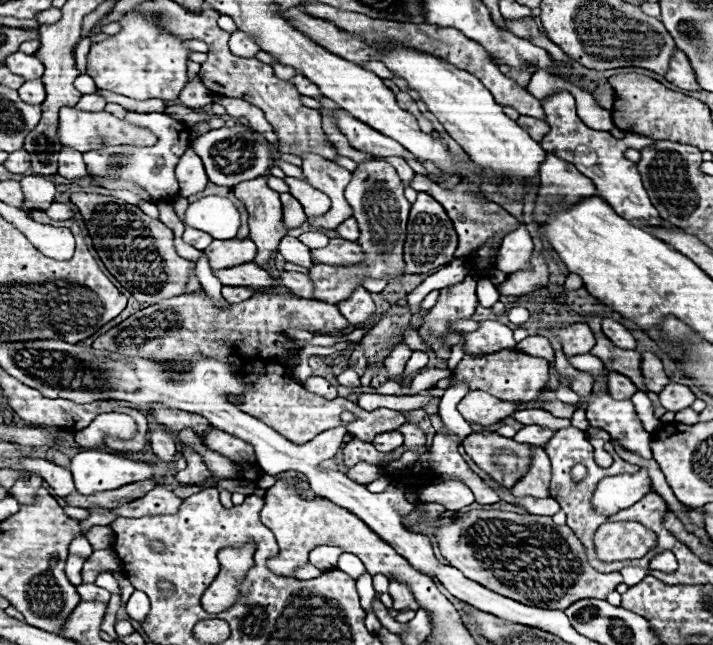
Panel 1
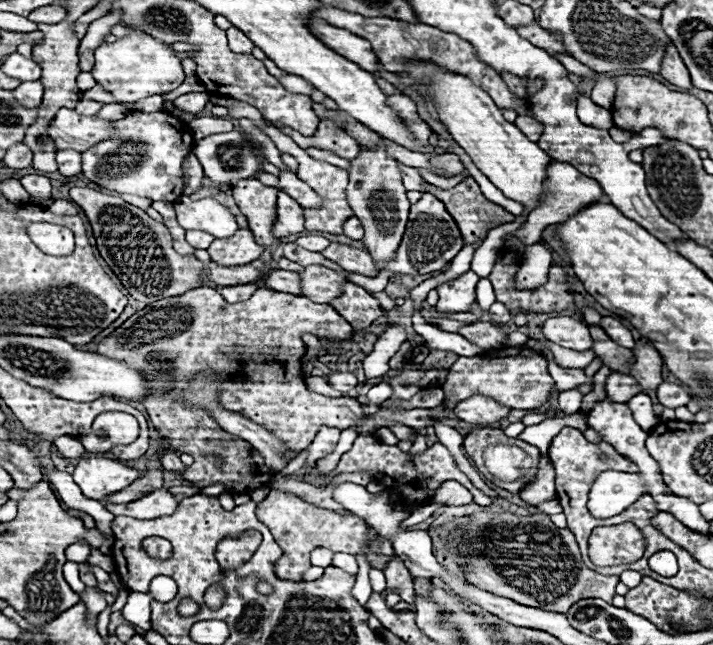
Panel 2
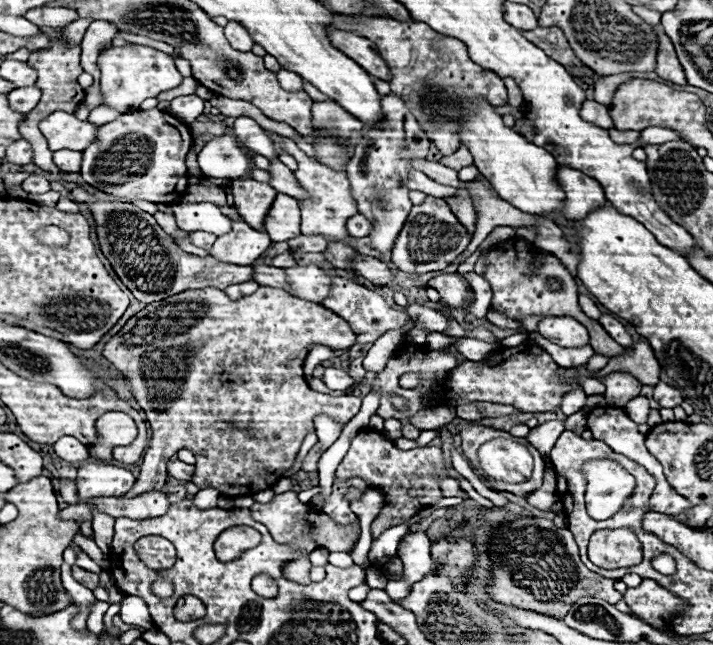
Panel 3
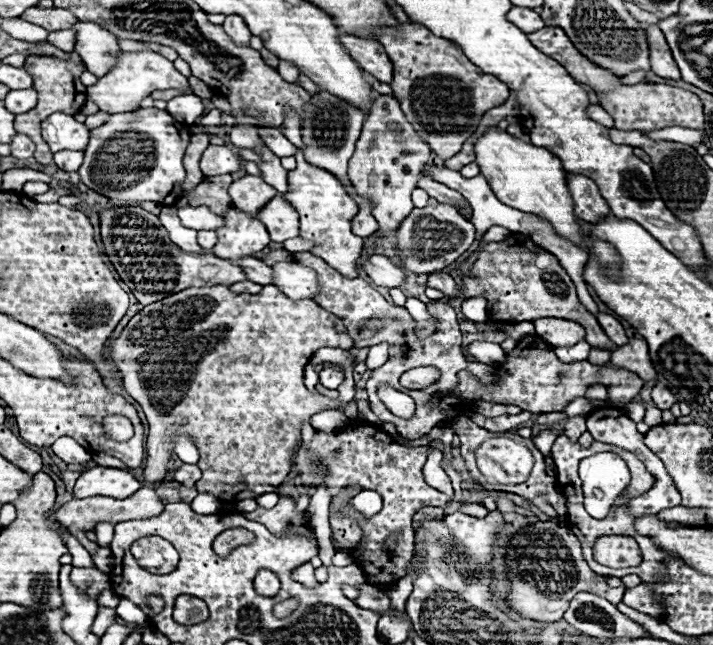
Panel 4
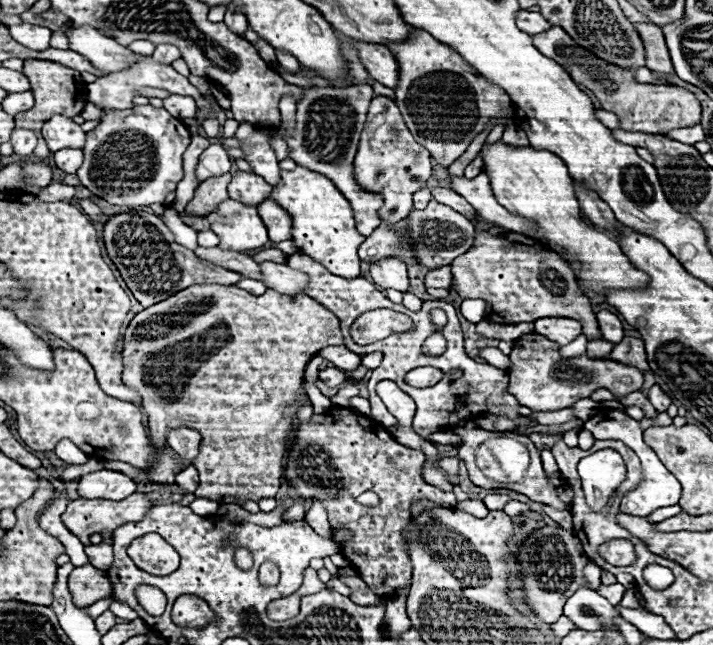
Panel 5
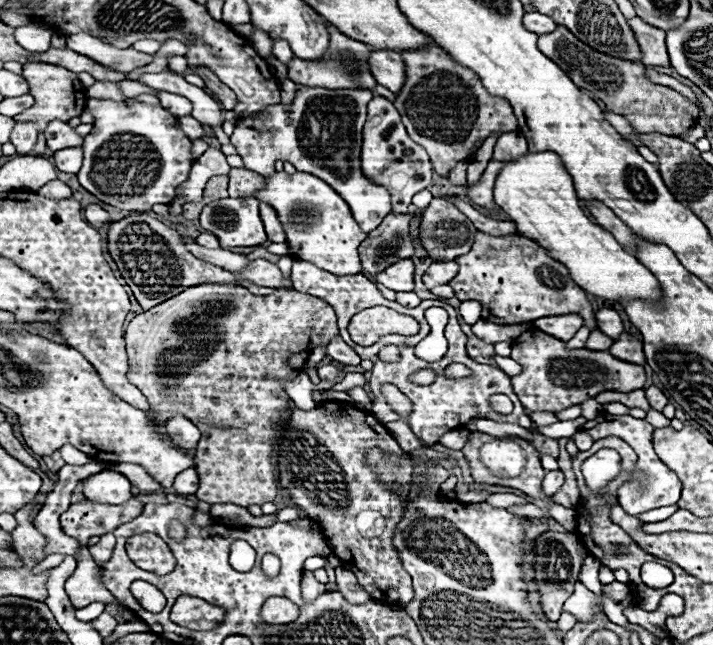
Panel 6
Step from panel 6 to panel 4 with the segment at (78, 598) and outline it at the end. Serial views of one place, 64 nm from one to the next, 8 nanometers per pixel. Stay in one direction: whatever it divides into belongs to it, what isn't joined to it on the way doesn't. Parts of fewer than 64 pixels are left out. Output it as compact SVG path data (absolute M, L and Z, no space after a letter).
M72 568L70 582L78 590L86 592L86 596L90 596L90 598L96 598L98 594L102 594L104 590L110 588L108 576L96 568Z

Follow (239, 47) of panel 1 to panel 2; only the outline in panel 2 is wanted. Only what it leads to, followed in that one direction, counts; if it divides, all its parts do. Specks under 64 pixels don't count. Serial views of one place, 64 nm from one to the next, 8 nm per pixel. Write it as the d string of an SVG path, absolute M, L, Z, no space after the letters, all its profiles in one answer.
M228 28L226 30L226 34L228 34L228 44L230 44L230 50L234 50L236 54L250 54L252 52L252 48L254 48L254 44L238 30L238 28Z

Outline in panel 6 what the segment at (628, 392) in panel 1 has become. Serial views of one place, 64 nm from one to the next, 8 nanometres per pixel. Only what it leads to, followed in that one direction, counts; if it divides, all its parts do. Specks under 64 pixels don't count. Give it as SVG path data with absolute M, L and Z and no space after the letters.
M536 328L514 340L512 360L522 366L522 374L512 378L512 388L518 394L522 406L532 412L560 412L572 404L594 398L600 392L632 392L644 388L646 382L646 374L640 364L624 362L614 358L610 352L594 352L588 348L568 352L566 342Z

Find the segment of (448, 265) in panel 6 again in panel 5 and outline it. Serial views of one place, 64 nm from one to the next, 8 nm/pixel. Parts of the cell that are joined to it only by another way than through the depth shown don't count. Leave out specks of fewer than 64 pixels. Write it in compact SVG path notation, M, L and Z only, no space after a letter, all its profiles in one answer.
M452 266L428 270L428 274L424 278L424 284L428 288L450 288L450 284L452 284Z

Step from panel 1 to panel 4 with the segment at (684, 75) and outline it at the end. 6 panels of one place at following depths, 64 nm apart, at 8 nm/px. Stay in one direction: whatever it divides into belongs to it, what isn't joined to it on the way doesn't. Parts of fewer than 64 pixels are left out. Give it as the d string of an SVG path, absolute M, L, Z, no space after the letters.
M658 24L646 26L646 36L648 36L648 46L650 46L650 68L662 78L670 80L680 80L680 70L672 58L672 52L666 44L666 38Z

